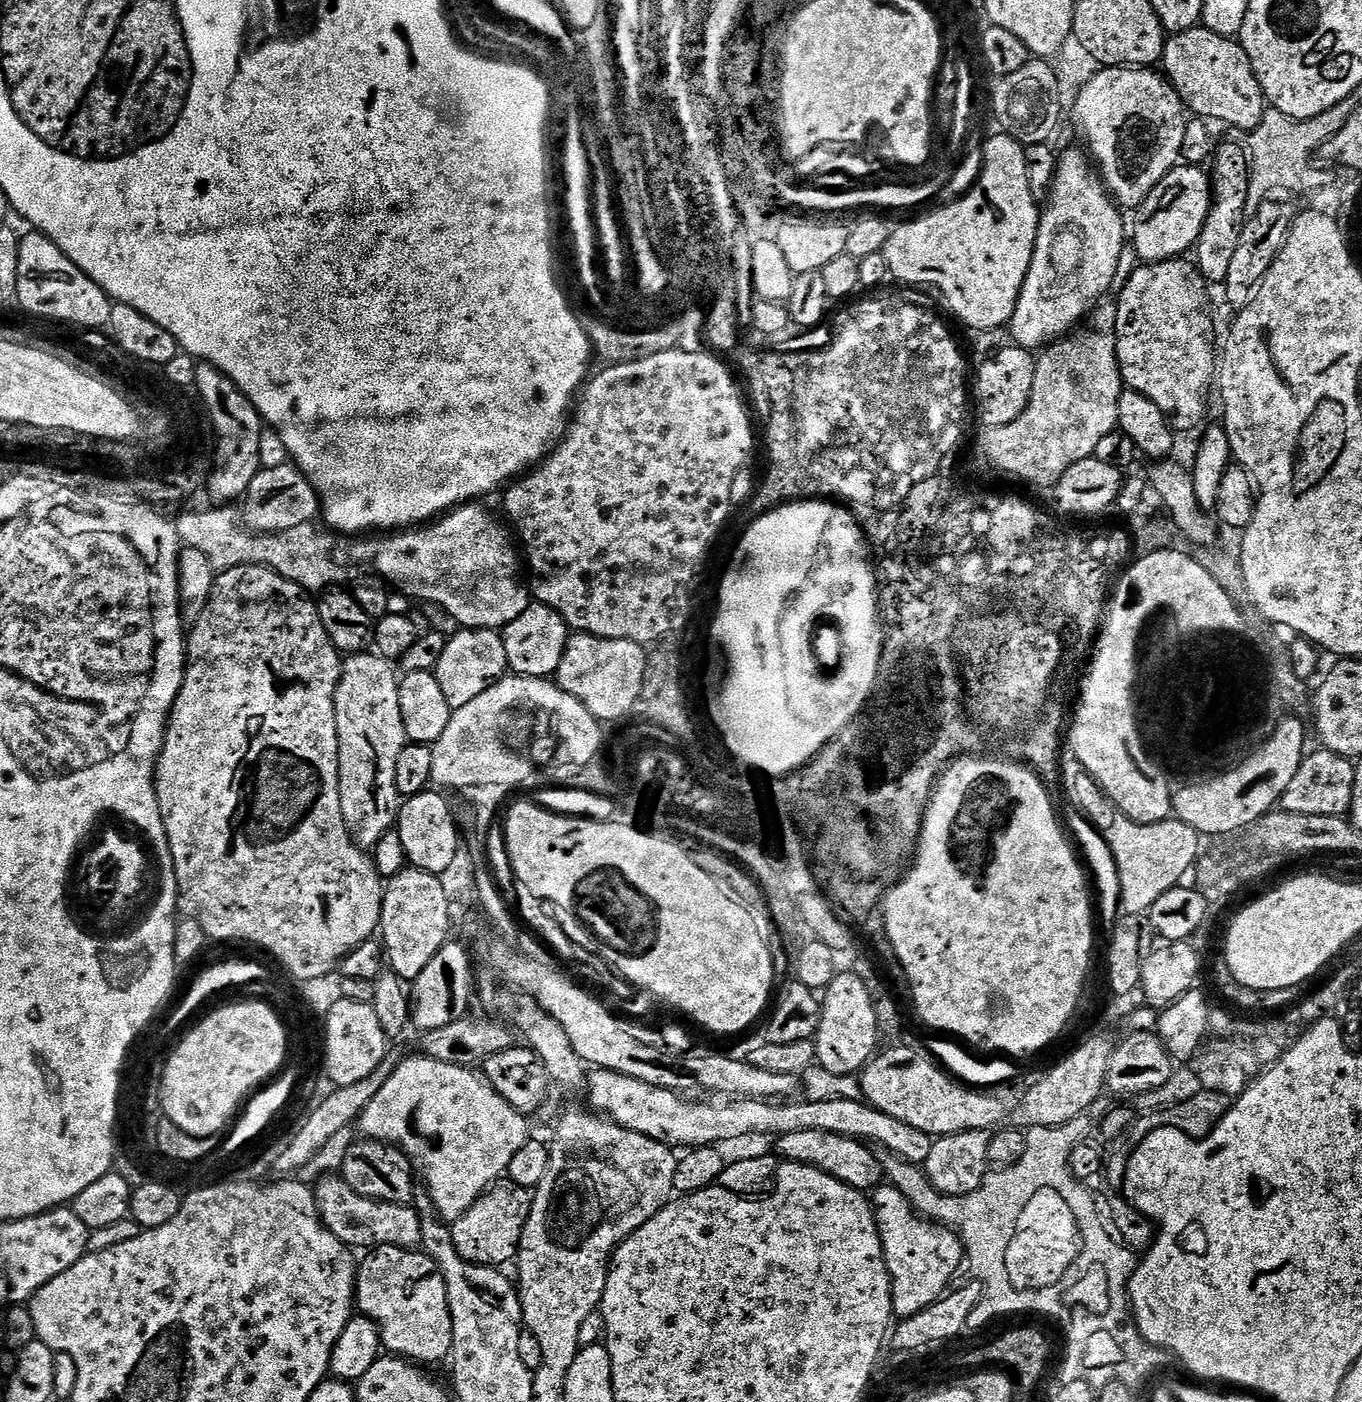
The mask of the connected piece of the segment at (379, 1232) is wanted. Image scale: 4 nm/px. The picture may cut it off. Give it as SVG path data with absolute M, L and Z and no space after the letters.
M340 1174L321 1177L315 1182L314 1191L320 1220L353 1250L375 1250L384 1246L416 1250L424 1243L422 1222L415 1207L366 1198L354 1191Z

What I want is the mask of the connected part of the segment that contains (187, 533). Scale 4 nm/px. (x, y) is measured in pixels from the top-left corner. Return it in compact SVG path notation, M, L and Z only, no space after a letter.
M212 507L216 508L192 508L175 517L174 523L180 531L181 541L187 547L202 550L217 573L234 570L236 566L257 564L274 570L309 594L323 594L344 584L344 568L336 561L337 537L327 527L313 522L294 526L294 530L257 535L246 527L243 515L237 509L236 512L232 509L235 507Z

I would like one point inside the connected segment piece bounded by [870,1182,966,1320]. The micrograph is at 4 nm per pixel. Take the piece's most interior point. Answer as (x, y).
(922, 1256)

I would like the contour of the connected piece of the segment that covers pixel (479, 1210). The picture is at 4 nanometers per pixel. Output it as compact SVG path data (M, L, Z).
M505 1179L483 1192L470 1206L470 1210L457 1215L456 1224L451 1225L452 1241L458 1254L466 1262L481 1264L487 1268L499 1269L500 1264L508 1264L517 1259L522 1234L528 1227L533 1193Z

